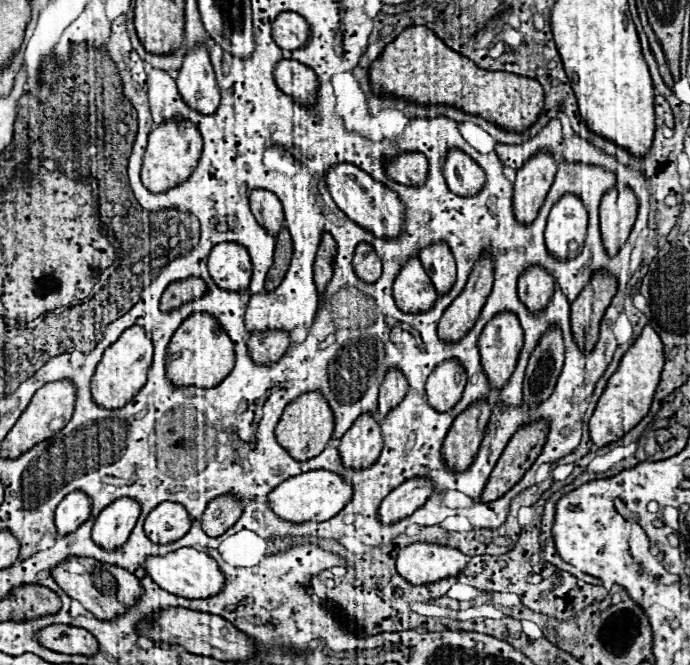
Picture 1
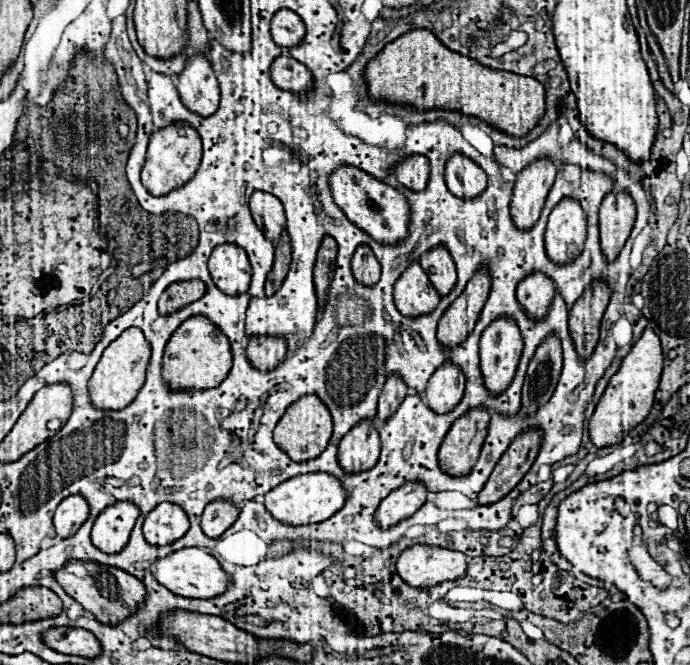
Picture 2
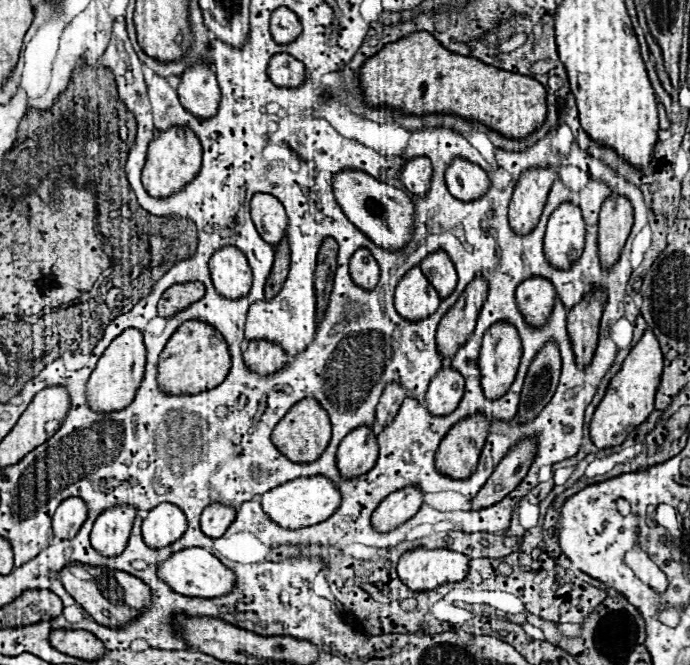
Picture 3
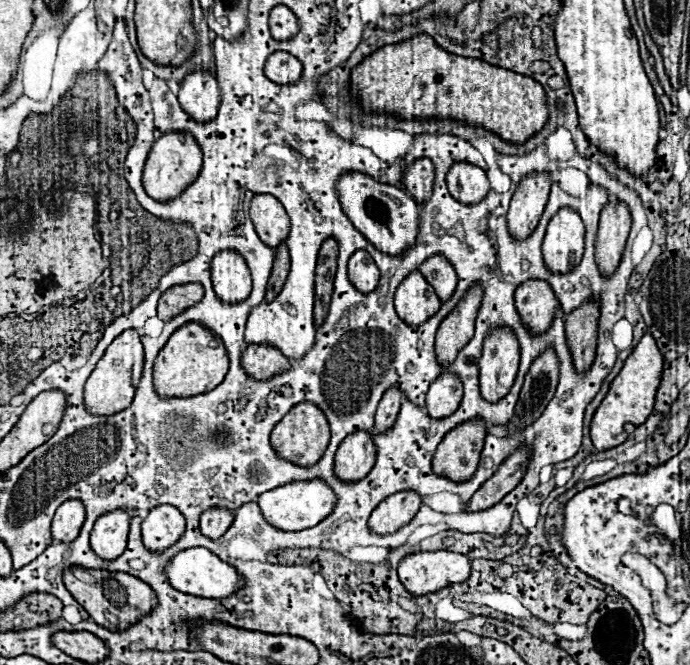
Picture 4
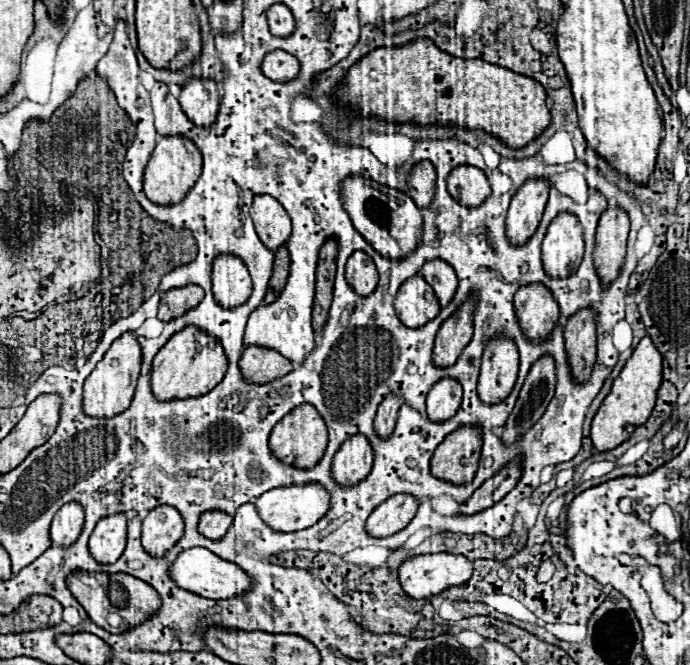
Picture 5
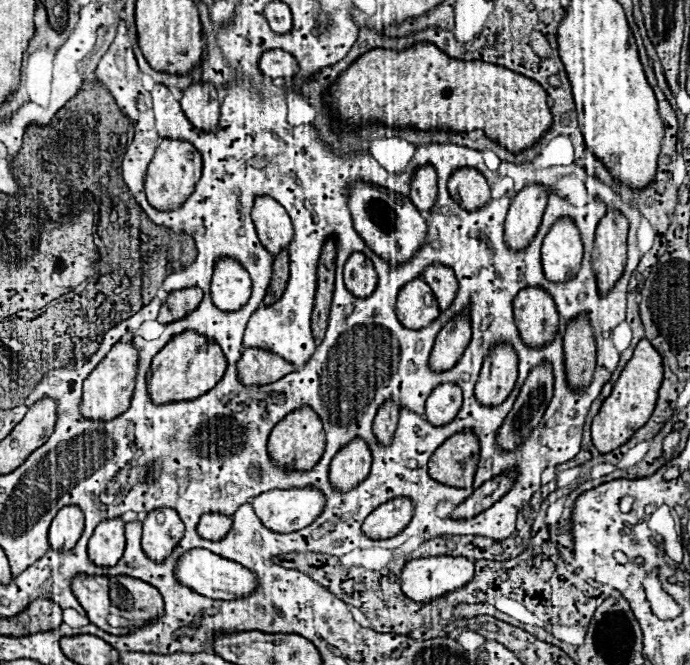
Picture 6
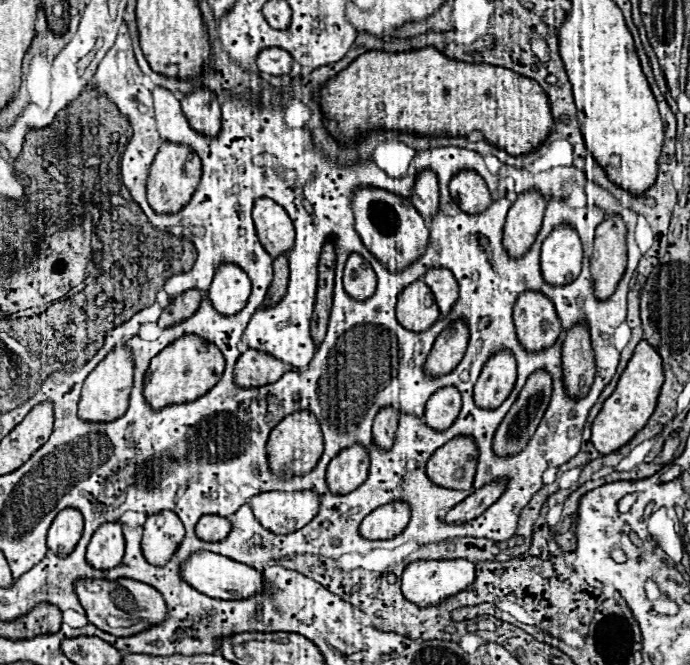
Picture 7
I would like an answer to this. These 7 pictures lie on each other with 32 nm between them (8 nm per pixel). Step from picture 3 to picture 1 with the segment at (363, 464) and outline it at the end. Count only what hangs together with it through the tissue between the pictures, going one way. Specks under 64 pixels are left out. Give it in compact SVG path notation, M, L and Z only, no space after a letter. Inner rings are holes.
M362 414L342 436L340 458L348 468L366 468L374 464L382 452L382 430L372 414Z

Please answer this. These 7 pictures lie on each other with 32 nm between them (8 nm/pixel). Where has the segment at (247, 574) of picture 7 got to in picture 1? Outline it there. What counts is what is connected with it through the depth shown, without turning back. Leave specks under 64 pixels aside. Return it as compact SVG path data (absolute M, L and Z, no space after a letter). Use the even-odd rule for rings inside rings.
M180 548L168 552L166 556L148 556L144 570L162 590L190 600L214 596L220 592L220 588L224 588L224 574L220 572L218 564L208 554L196 548Z

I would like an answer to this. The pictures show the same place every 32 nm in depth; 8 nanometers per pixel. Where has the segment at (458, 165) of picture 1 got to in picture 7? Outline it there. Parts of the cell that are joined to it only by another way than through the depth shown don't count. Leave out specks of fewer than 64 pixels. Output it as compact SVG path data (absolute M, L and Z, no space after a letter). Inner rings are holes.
M460 170L450 180L450 196L464 208L464 212L484 212L492 202L490 190L480 174L474 170Z

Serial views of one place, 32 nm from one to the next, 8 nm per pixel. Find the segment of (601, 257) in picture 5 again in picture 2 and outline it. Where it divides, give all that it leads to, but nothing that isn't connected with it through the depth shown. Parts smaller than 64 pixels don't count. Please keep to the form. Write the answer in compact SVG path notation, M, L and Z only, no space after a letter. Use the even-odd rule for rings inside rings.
M612 190L600 206L600 246L608 260L614 260L626 244L636 220L636 204L624 190Z

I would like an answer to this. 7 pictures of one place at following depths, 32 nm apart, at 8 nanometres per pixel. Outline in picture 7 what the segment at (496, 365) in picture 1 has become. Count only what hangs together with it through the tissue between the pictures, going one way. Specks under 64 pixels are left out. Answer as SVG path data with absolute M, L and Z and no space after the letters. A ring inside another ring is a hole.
M510 350L494 352L474 386L474 400L480 408L498 408L516 384L516 358Z

